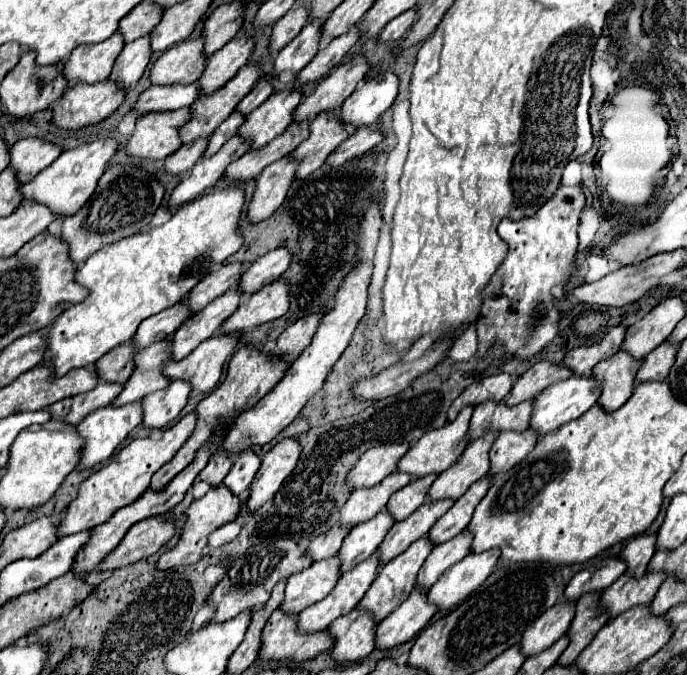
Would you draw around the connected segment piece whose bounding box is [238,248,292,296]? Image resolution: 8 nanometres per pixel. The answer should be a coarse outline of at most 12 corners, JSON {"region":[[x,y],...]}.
{"region":[[272,250],[242,274],[246,296],[278,280],[292,262],[292,252]]}

